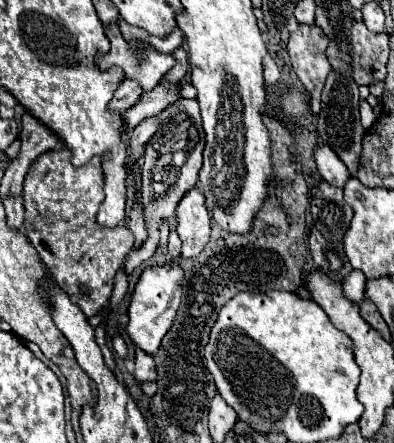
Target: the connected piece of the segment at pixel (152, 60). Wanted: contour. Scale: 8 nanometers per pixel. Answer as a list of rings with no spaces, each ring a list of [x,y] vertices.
[[[116,22],[106,28],[106,36],[110,40],[110,52],[98,58],[98,66],[104,70],[120,66],[126,78],[136,78],[146,92],[156,88],[160,78],[174,66],[172,54],[162,54],[144,42],[124,40]]]

